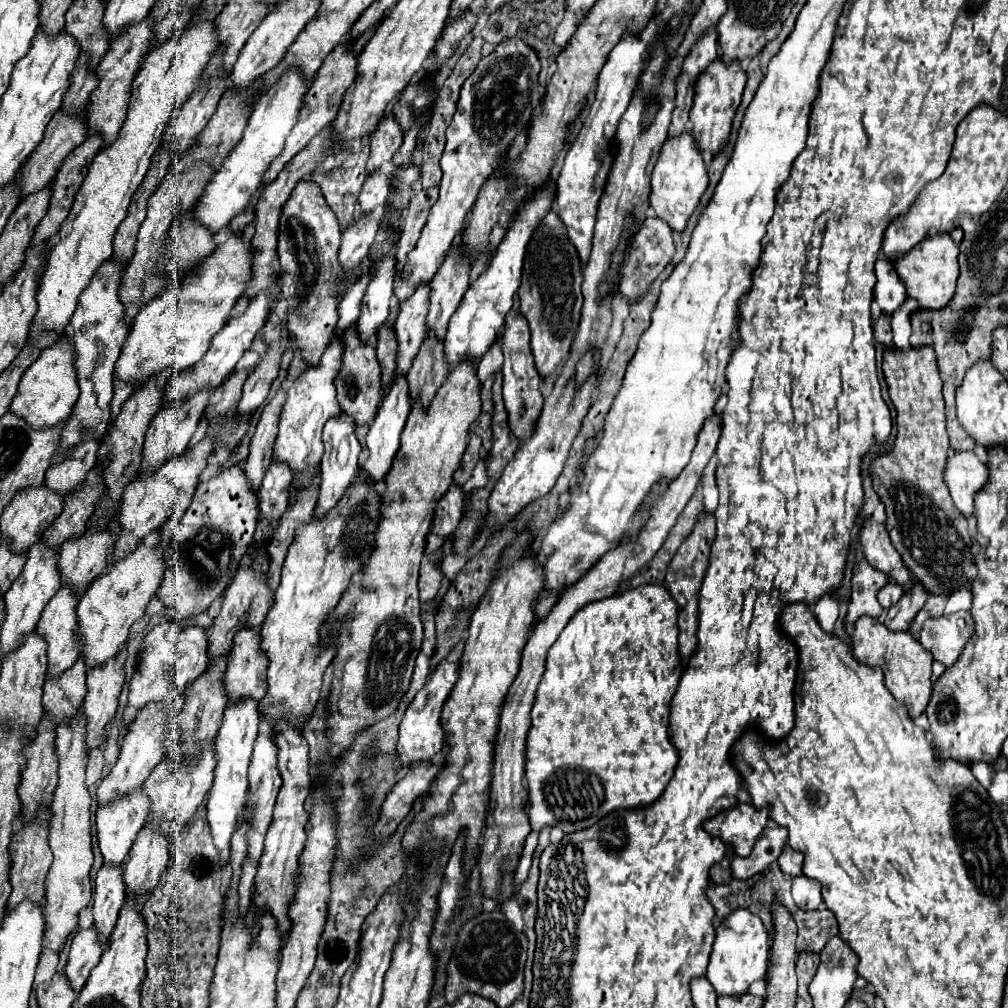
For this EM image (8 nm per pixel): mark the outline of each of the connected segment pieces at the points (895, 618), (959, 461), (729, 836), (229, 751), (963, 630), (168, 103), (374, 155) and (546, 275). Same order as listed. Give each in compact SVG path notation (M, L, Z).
M914 583L910 591L906 591L902 595L902 599L890 607L888 611L888 617L886 617L886 625L892 629L892 631L908 631L912 619L916 617L916 613L922 609L922 605L926 603L928 599L928 593L926 589L920 585L920 583Z
M956 451L948 455L944 467L944 483L954 499L954 505L966 515L974 515L974 493L984 487L988 467L974 455L974 451Z
M738 803L732 809L724 809L712 819L704 823L704 829L720 837L724 843L734 847L734 853L740 857L748 857L760 831L766 827L768 809L756 809L750 803Z
M244 699L238 701L224 711L222 727L216 737L216 755L218 755L218 765L216 765L216 779L210 789L210 799L206 805L206 819L210 823L210 835L212 841L220 853L220 867L228 865L230 861L230 839L232 833L236 831L236 823L242 817L246 797L248 797L248 765L252 759L252 749L254 741L258 737L258 711L256 711L256 701Z
M958 611L948 617L942 615L928 619L920 631L920 643L932 653L936 661L950 667L958 659L970 635L972 615L968 615L968 611Z
M202 21L188 29L182 37L160 43L160 47L148 53L142 61L142 69L132 81L126 121L116 141L94 157L88 175L76 193L74 207L58 233L60 243L56 243L50 253L48 267L36 295L38 313L32 321L30 337L40 335L40 331L64 331L72 311L76 311L80 291L84 291L90 283L92 273L100 267L100 263L112 257L114 233L126 215L130 199L142 183L152 155L162 143L162 135L172 113L182 107L184 99L192 93L192 87L196 87L196 75L204 69L204 59L212 55L212 47L216 47L214 23Z
M390 115L386 121L380 123L376 133L370 137L370 159L368 159L368 173L380 169L384 163L392 161L392 155L400 149L402 143L402 127Z
M550 209L550 213L536 225L524 257L522 267L522 283L518 287L520 297L520 313L528 321L530 327L530 347L534 355L536 369L542 377L550 377L570 353L572 339L580 325L580 309L582 309L582 263L568 239L564 223L558 213Z

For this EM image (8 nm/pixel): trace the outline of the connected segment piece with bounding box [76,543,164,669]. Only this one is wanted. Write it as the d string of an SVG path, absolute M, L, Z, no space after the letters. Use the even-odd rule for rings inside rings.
M140 543L140 547L136 547L136 551L128 555L128 559L116 563L88 587L76 607L76 615L80 621L76 635L80 635L80 641L84 643L80 657L84 659L86 669L94 669L116 657L130 635L130 627L144 617L150 599L156 595L156 589L162 583L162 575L164 559L160 559L160 549Z

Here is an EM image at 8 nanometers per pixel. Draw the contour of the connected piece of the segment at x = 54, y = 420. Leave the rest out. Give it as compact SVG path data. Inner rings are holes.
M64 335L64 347L50 347L48 351L44 351L44 355L40 355L40 359L36 359L36 363L32 363L32 367L28 367L28 371L22 375L18 383L18 393L10 403L10 413L24 419L36 431L56 427L58 423L62 423L76 403L78 387L76 371L72 367L70 345L72 343L68 335Z

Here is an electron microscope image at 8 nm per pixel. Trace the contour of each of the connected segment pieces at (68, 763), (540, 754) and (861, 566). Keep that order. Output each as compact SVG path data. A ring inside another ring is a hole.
M80 713L72 731L56 731L56 755L58 755L58 785L54 791L54 801L50 805L52 823L48 833L48 845L52 847L54 861L44 881L44 949L60 953L66 937L78 927L78 913L92 901L90 887L90 867L92 837L90 837L90 795L84 783L88 751L84 749L84 715Z
M666 587L628 589L582 607L548 651L526 747L532 837L544 827L558 827L564 835L582 831L612 811L652 805L664 793L678 763L678 751L668 737L668 703L682 677L676 617L678 607Z
M868 561L856 563L854 577L852 577L852 597L850 597L846 623L854 623L860 615L880 617L882 607L876 599L876 593L888 581L890 581L890 577L884 575L882 571L876 571L874 567L870 567Z

